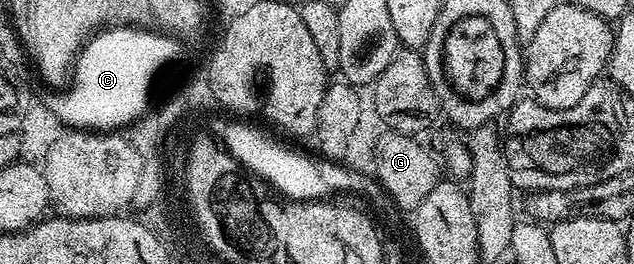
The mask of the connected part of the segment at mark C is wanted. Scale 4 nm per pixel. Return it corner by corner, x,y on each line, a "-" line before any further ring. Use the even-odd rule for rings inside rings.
114,26
109,27
104,30
100,30
97,34
94,34
93,37
89,39
89,41
86,42
84,48
81,50
81,52
78,54
77,62
74,65
74,70
71,74
71,82
69,85
69,88
66,88
64,91
65,93
53,91
50,93
53,93
49,96
44,96
44,102
46,107
48,107
49,111
53,113
55,120
57,120
59,123
63,122
65,123
68,128
82,128
86,131
108,131
108,130
114,130
118,128
125,127
126,125
130,125
132,121
136,121
141,115
143,115
149,107
148,101
149,101
149,93
151,91
151,85
153,83
153,79
155,75
167,64
171,63
175,60
177,60
183,53
183,47
178,42
180,41
176,36
173,35
166,35
166,34
160,34
156,31
152,30
144,30
140,27
134,27
134,26

